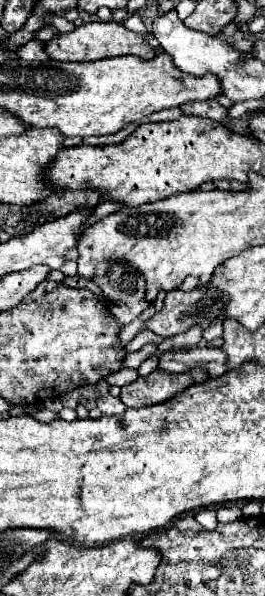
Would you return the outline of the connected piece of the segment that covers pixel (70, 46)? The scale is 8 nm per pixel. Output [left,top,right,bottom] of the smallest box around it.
[47,21,155,61]

